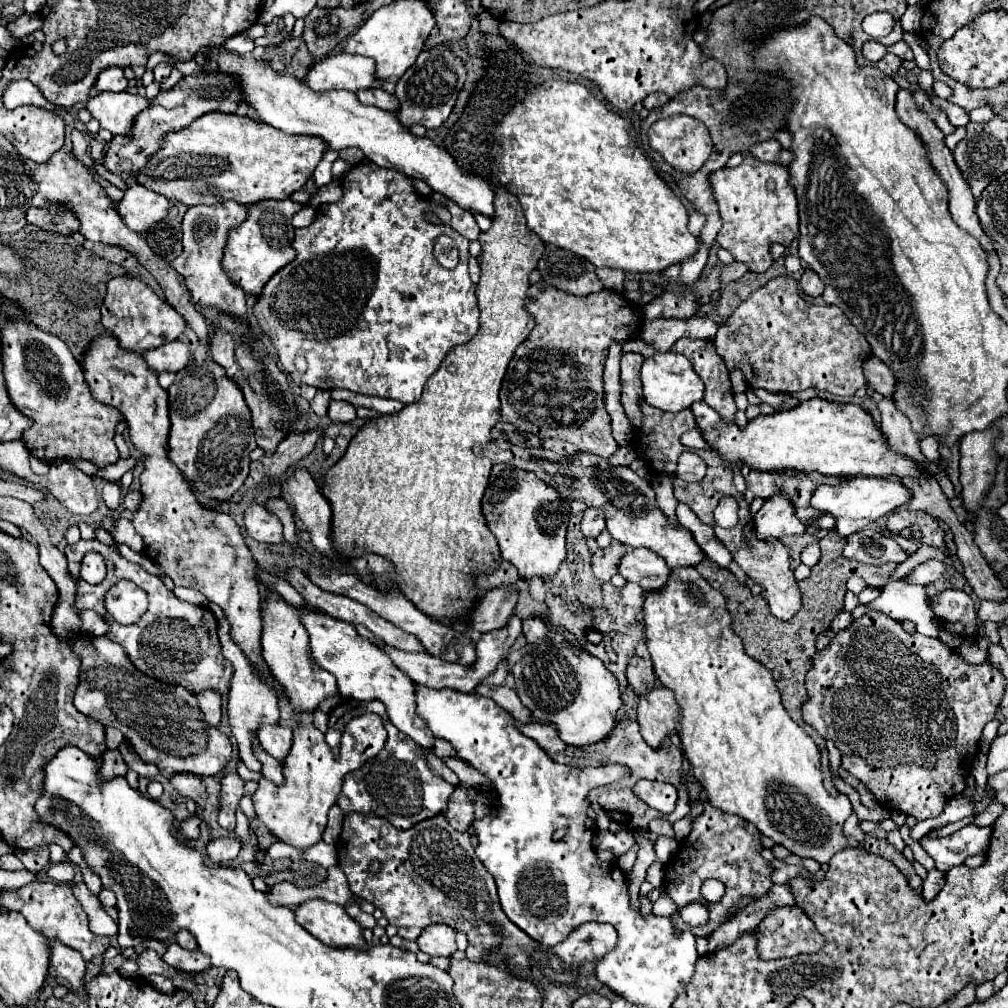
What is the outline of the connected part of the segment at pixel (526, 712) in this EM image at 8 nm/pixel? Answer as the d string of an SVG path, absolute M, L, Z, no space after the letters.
M478 685L476 691L478 691L480 695L484 695L484 697L492 697L502 709L506 709L508 713L512 713L514 719L524 721L524 723L526 723L526 721L532 721L530 709L526 709L526 707L522 705L522 701L518 699L518 695L516 695L514 689L510 689L510 687L506 687L506 685L502 685L502 687L496 687L496 685Z

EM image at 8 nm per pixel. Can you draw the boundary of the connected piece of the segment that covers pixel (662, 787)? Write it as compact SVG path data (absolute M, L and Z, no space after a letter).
M642 779L640 787L642 787L642 801L646 801L650 807L654 807L662 813L674 811L674 805L676 805L676 787L674 785Z

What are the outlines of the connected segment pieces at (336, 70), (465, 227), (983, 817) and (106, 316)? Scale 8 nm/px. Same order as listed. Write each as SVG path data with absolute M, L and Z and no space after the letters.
M338 53L312 63L304 81L312 91L358 91L372 87L374 79L374 61L370 57Z
M446 201L444 205L446 205L446 209L452 213L452 227L458 229L458 233L462 233L462 235L464 235L466 239L470 239L470 241L478 239L480 229L478 229L472 213L468 213L466 209L460 209L460 207L458 207L456 203L452 203L452 201Z
M992 801L982 813L978 813L978 815L974 815L974 819L972 819L972 825L986 825L986 827L990 827L996 819L998 819L998 813L1004 809L1004 805L1000 805L998 801Z
M128 275L114 277L108 283L108 295L102 305L102 325L112 331L124 349L136 353L176 341L178 335L182 335L186 329L186 321L168 301L158 297L144 281Z

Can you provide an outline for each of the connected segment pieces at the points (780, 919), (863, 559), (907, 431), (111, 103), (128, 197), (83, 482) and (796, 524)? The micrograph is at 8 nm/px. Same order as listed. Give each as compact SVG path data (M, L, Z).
M774 907L756 927L756 951L760 959L782 959L802 953L816 953L824 947L824 937L812 923L812 919L798 907Z
M862 529L862 531L846 537L844 557L860 561L860 563L884 565L890 561L902 563L902 561L906 561L908 555L902 551L902 547L896 541L882 535L880 531Z
M884 397L878 405L882 413L882 429L890 441L890 447L898 453L908 453L908 457L914 457L918 461L924 461L926 457L920 451L920 437L912 433L910 419L904 417L900 409L896 409L894 399Z
M128 91L98 93L88 99L86 109L112 135L126 137L132 133L136 115L146 109L146 99Z
M142 185L128 187L124 191L124 197L118 201L118 213L122 221L136 233L142 233L150 229L154 223L162 221L168 209L170 209L170 199Z
M66 459L52 461L50 471L38 479L40 489L48 489L70 513L94 513L100 505L100 495L90 475L66 465Z
M776 493L774 497L768 497L762 509L754 515L754 531L758 539L780 539L784 535L802 535L806 533L806 527L796 517L790 497L786 493Z

